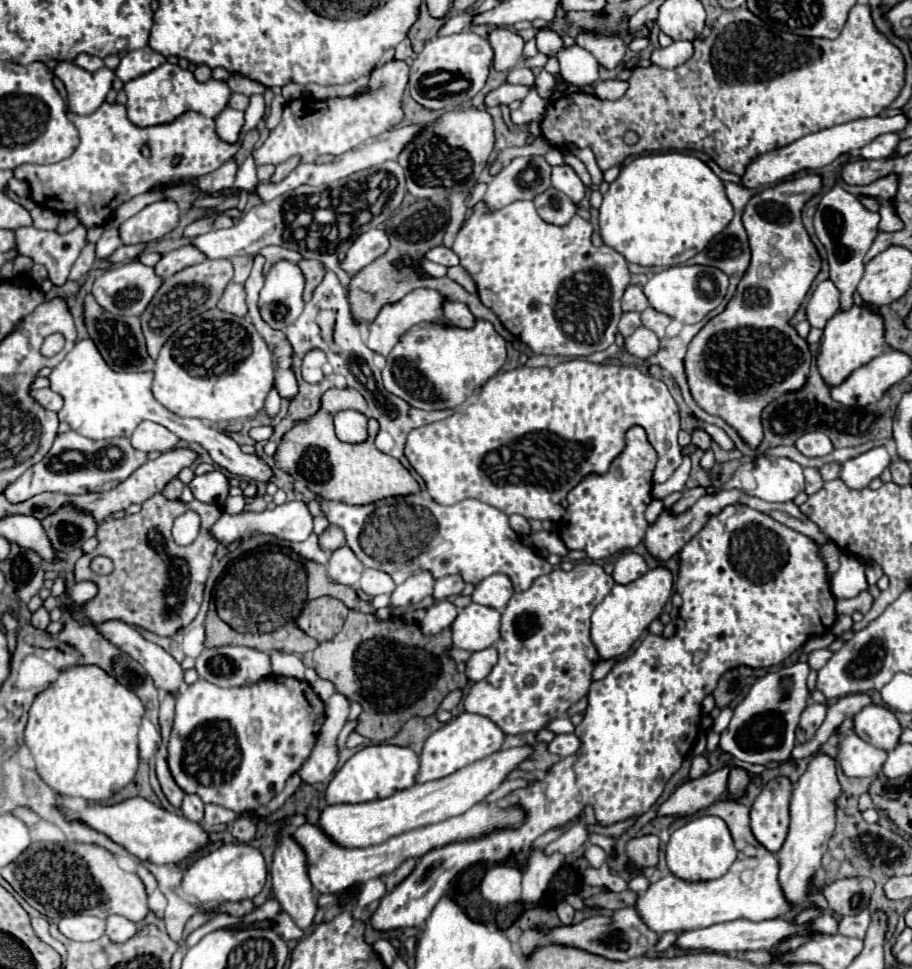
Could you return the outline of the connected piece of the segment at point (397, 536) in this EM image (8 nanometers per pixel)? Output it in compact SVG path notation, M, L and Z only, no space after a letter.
M424 492L404 498L386 498L366 506L350 506L320 496L316 496L316 500L328 522L344 530L356 558L366 568L376 568L390 576L396 572L412 576L416 570L430 570L434 578L460 574L464 582L478 584L500 572L512 580L516 592L524 592L538 576L552 572L552 566L536 550L524 548L504 512L478 500L442 506Z

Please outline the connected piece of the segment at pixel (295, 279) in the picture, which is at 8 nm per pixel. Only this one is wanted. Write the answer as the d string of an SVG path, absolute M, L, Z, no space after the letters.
M280 260L264 274L258 308L262 318L276 330L286 330L304 310L304 274L296 262Z

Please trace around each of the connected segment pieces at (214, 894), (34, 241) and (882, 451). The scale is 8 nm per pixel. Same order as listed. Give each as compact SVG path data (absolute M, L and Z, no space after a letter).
M224 844L218 850L198 858L182 878L182 890L190 896L196 898L202 904L214 902L238 902L238 900L252 900L258 896L266 884L266 862L260 854L250 844Z
M34 226L16 230L16 248L36 264L48 268L48 278L54 286L64 286L70 268L86 246L86 226L76 226L68 234L46 232Z
M882 446L872 448L866 454L860 454L858 458L844 462L840 470L840 480L850 490L860 490L860 488L866 488L876 476L880 476L888 464L890 464L890 456L886 448Z

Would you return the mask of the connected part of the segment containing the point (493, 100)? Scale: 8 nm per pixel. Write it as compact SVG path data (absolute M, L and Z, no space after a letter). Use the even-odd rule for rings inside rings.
M502 84L500 88L496 88L494 92L490 92L486 96L486 106L500 106L500 104L510 104L514 100L522 100L528 94L526 86L514 86L514 84Z

